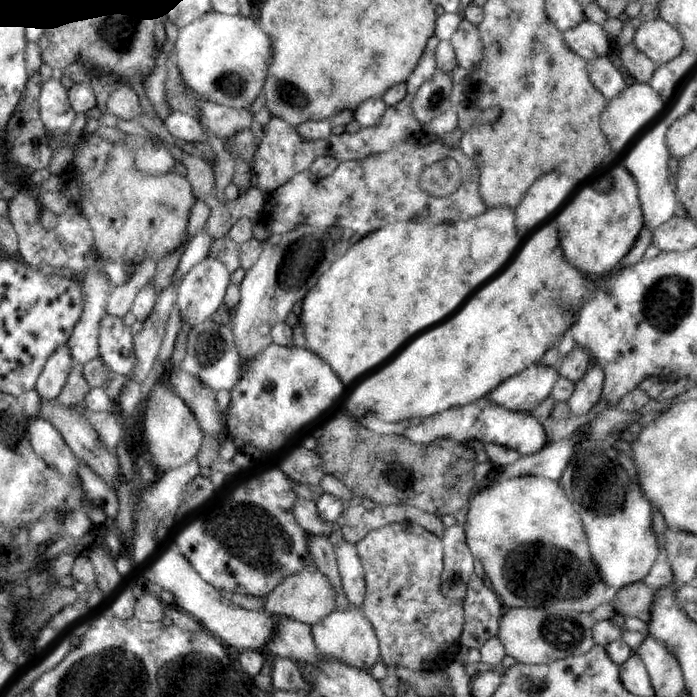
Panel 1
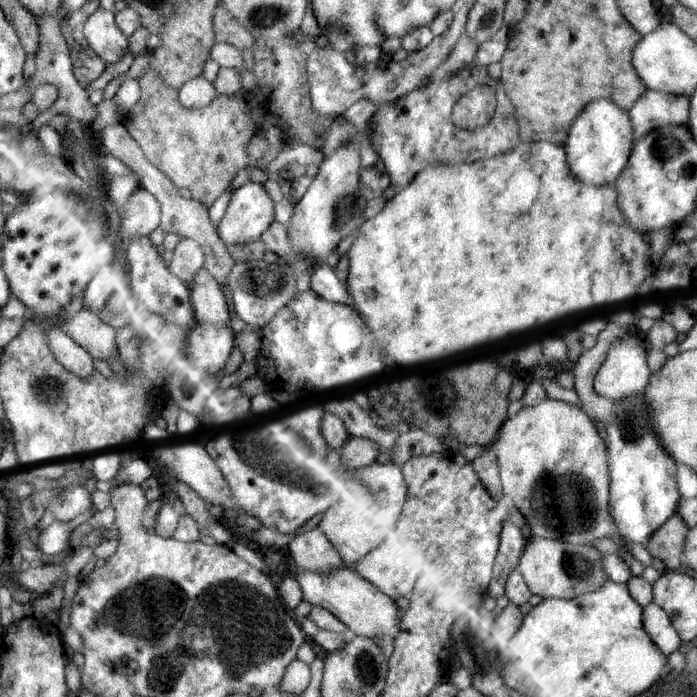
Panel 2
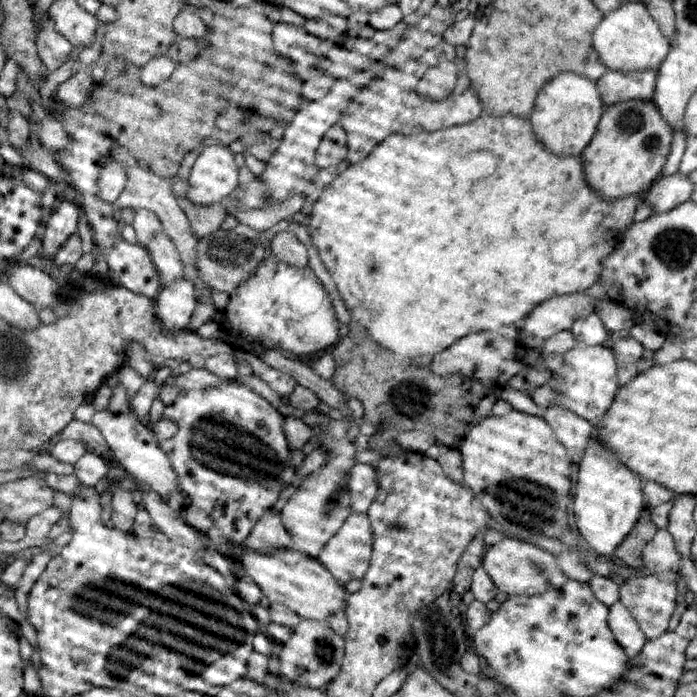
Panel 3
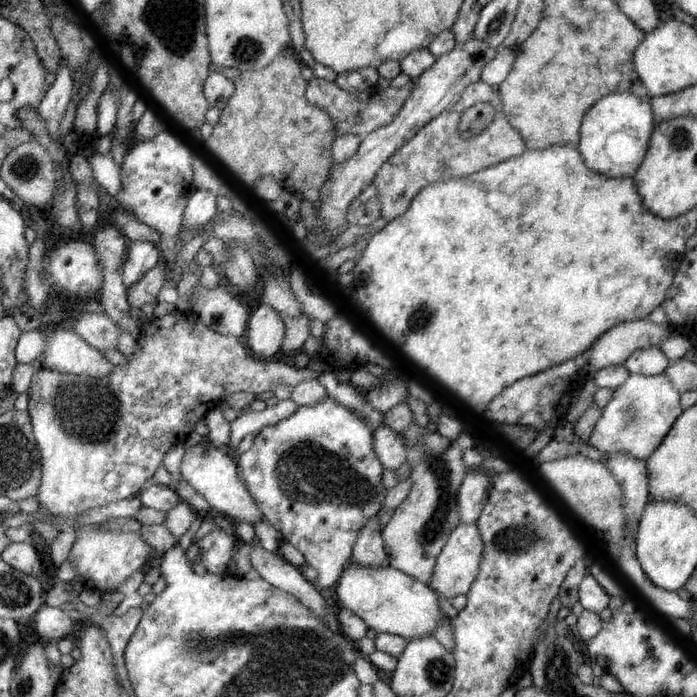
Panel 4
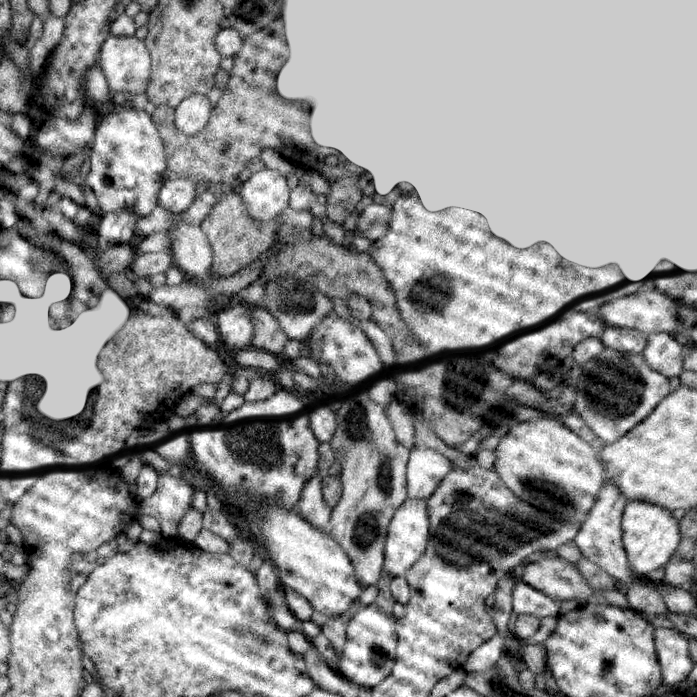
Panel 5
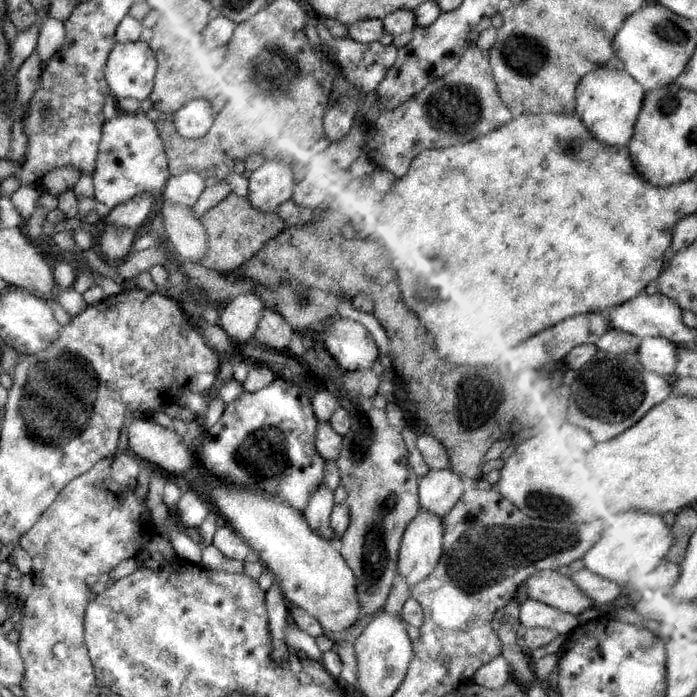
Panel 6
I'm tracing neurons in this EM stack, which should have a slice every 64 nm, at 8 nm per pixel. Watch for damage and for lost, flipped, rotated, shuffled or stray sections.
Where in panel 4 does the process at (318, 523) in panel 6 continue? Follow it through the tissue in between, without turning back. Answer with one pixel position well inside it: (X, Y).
(369, 549)

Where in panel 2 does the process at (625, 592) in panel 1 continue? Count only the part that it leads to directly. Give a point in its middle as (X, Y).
(669, 544)

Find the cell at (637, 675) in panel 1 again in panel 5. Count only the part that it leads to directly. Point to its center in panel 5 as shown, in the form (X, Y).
(674, 651)

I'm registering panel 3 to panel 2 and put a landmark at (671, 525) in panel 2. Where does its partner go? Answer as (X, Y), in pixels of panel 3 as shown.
(638, 529)

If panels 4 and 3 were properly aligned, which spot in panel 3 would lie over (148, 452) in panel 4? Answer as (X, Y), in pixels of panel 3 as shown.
(64, 403)

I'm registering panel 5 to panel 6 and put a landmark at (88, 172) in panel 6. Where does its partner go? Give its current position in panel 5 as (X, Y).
(84, 172)

